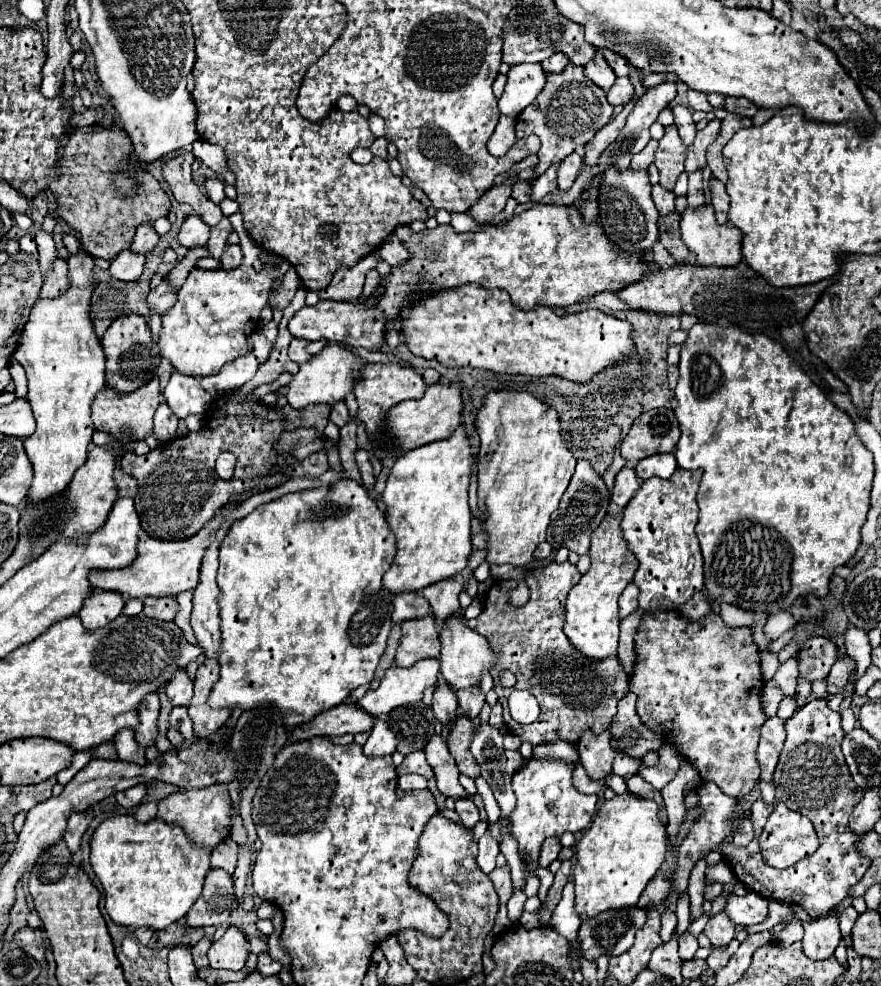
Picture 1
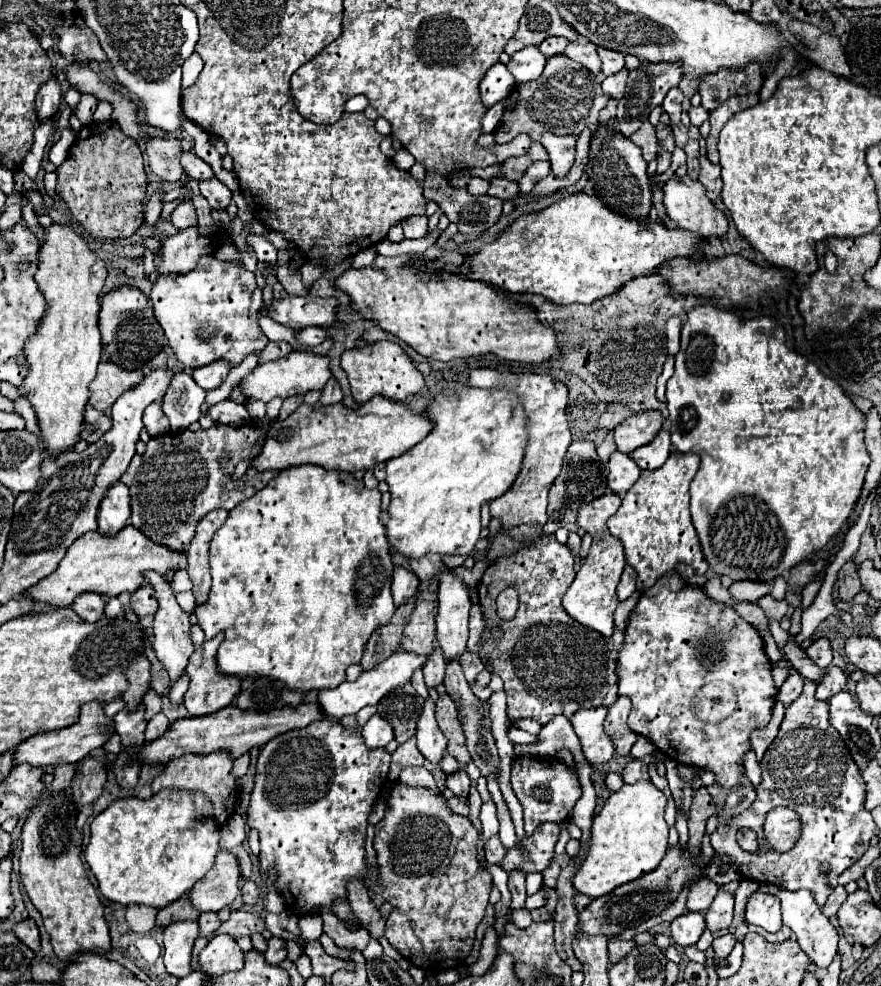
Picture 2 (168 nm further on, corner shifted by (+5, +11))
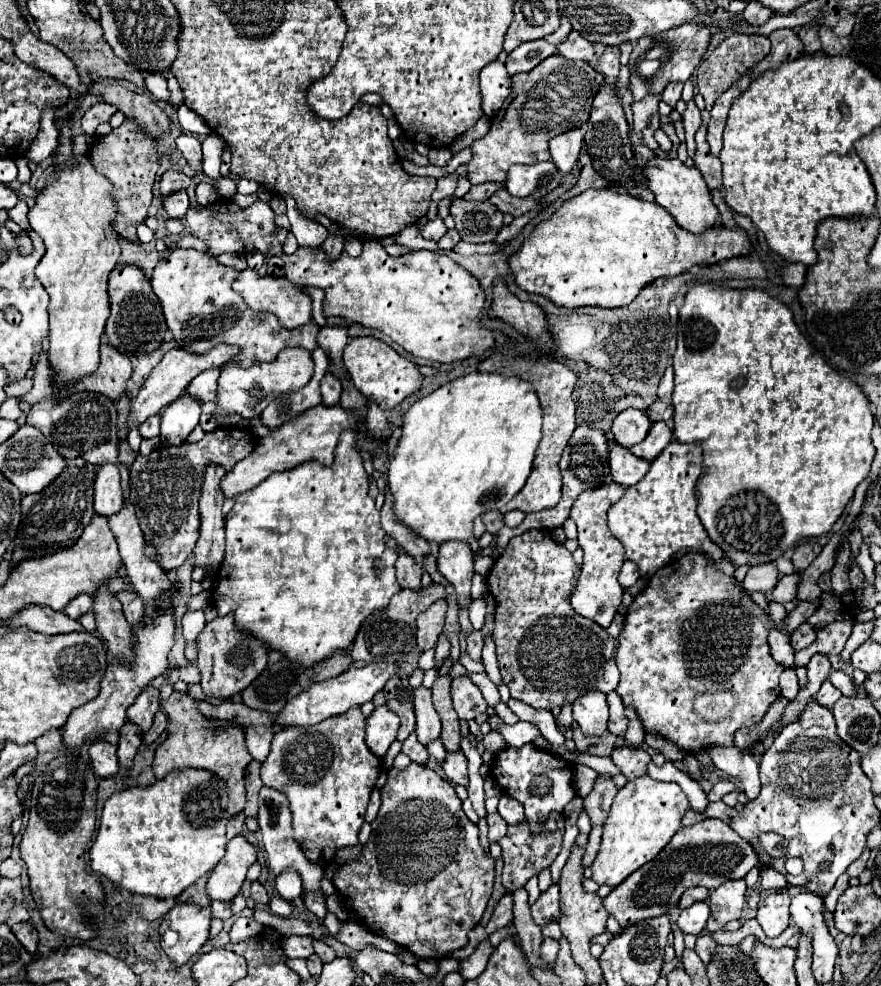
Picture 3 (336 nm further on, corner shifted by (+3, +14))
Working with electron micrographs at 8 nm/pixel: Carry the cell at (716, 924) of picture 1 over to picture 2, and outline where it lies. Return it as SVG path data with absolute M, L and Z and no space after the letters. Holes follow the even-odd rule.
M718 890L714 902L706 910L706 926L710 932L718 932L730 928L734 918L734 894L726 890Z

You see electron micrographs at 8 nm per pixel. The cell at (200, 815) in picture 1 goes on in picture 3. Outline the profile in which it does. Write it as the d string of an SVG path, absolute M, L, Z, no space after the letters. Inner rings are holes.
M174 691L164 703L160 703L160 709L168 715L168 739L156 749L156 757L152 763L152 771L156 779L166 777L168 773L176 769L208 769L210 773L218 775L226 789L228 789L228 813L236 815L244 809L246 803L246 791L244 791L244 769L252 761L246 743L244 743L244 731L242 729L226 729L224 733L214 735L212 727L214 721L206 719L194 705L194 699L188 693Z

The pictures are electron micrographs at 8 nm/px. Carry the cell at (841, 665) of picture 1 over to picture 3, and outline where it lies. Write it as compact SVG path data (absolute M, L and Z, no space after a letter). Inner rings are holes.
M824 681L824 685L820 687L820 691L814 695L814 699L816 699L820 705L824 705L824 707L832 707L840 697L842 697L840 689L836 689L830 681Z

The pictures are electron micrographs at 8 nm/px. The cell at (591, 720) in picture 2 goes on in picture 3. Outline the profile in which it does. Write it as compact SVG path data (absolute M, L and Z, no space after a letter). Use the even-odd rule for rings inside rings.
M586 693L572 705L574 721L580 725L584 735L600 737L608 723L608 703L604 693Z

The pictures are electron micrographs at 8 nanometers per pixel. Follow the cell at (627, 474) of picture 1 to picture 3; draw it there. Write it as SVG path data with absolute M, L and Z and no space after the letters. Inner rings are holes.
M614 445L610 451L610 475L622 487L628 489L636 485L650 469L650 463L632 455L630 449Z

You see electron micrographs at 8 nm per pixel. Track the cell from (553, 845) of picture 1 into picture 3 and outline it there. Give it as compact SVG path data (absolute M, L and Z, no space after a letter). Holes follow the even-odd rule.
M552 813L552 817L548 817L548 821L544 823L544 833L540 833L540 837L532 837L528 833L528 827L524 821L514 827L508 827L504 841L500 841L502 859L504 859L504 871L502 871L504 887L508 891L516 891L516 889L524 887L530 877L538 875L542 869L550 867L552 861L556 859L556 853L560 853L562 835L564 835L564 817L558 813Z

